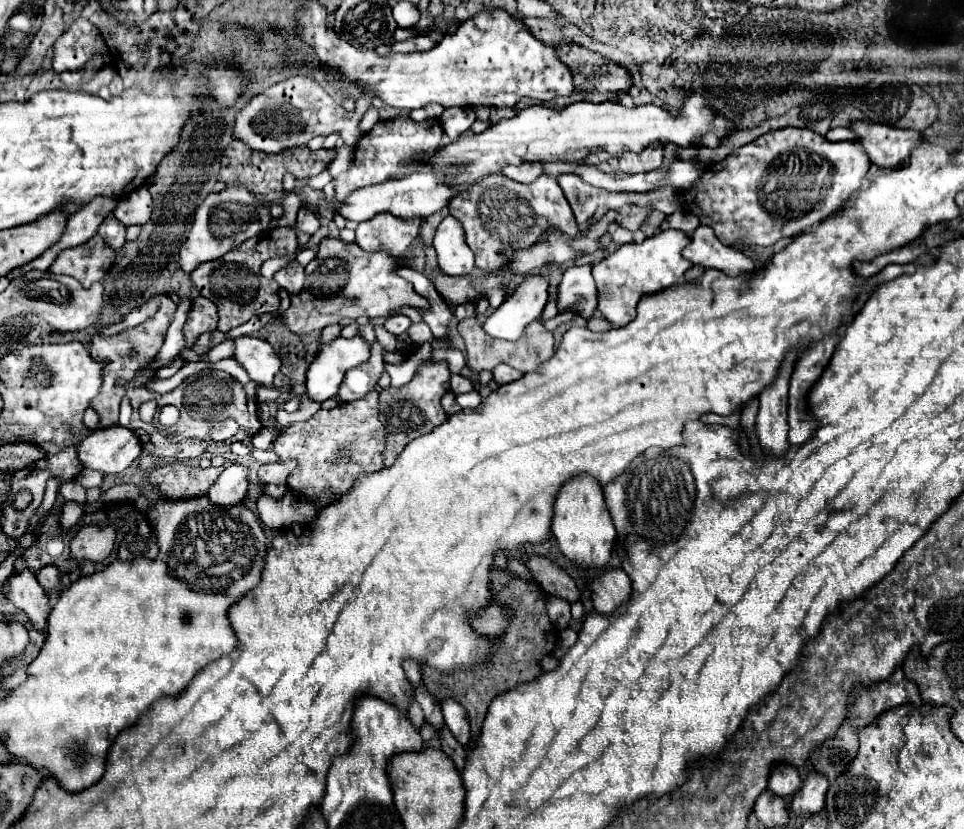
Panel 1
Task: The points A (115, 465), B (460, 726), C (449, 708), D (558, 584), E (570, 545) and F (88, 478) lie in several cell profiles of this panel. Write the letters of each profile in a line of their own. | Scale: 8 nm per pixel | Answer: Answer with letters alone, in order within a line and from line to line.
A
B C
D
E
F

